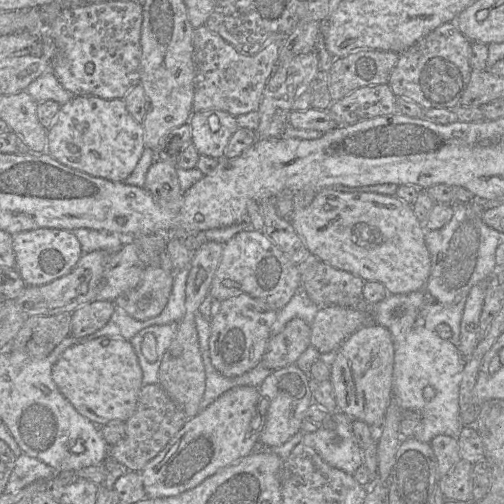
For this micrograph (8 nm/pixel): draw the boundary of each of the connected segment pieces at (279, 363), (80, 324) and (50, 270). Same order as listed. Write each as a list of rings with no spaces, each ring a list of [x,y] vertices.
[[[301,318],[291,319],[267,342],[260,364],[272,371],[293,365],[310,346],[310,325]]]
[[[93,300],[71,313],[70,335],[83,337],[102,328],[111,318],[115,303],[107,300]]]
[[[38,228],[13,236],[16,269],[28,286],[40,286],[68,274],[81,255],[80,243],[72,231],[56,228]]]

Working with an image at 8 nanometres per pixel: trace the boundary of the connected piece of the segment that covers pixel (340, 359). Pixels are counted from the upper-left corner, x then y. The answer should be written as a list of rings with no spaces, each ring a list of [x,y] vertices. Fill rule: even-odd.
[[[368,322],[350,334],[340,345],[331,366],[338,411],[352,419],[364,421],[373,430],[380,430],[392,397],[394,346],[384,326]]]

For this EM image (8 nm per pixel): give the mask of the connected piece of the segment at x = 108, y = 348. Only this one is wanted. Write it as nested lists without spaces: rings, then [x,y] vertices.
[[[101,336],[68,347],[52,367],[59,391],[84,417],[101,427],[111,421],[125,422],[135,411],[143,373],[130,341]]]

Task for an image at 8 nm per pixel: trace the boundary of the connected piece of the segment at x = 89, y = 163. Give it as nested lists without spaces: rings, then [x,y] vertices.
[[[74,96],[60,106],[58,115],[47,131],[47,153],[60,163],[89,175],[111,181],[124,181],[135,169],[144,148],[144,128],[126,108],[124,99],[103,99],[96,96]]]

